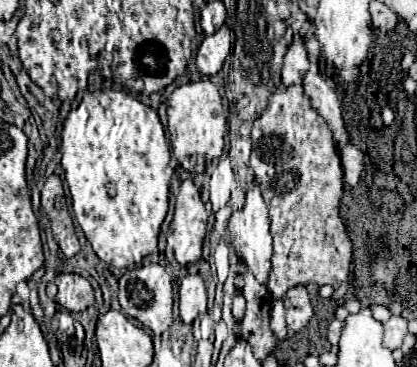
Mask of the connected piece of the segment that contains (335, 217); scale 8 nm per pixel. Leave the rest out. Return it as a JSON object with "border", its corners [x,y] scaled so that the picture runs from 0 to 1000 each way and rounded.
{"border":[[[693,232],[688,243],[664,243],[650,253],[650,275],[626,319],[607,341],[607,417],[602,460],[621,493],[626,531],[645,569],[650,646],[655,646],[655,700],[650,744],[640,760],[640,787],[655,815],[679,815],[688,787],[712,777],[799,777],[813,782],[837,755],[837,722],[847,700],[847,668],[827,635],[823,597],[813,591],[813,548],[823,531],[823,455],[808,411],[808,390],[789,341],[746,292],[746,270],[731,259],[727,232]]]}

